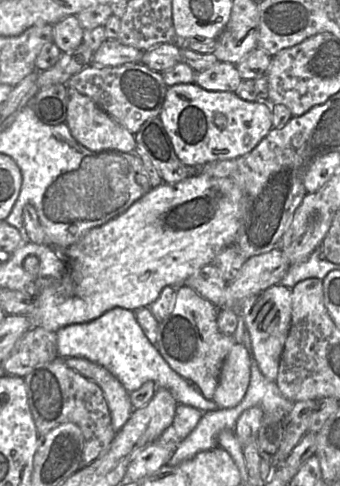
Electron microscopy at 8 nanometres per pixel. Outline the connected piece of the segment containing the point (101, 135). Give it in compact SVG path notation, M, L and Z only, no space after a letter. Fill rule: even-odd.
M67 87L67 116L65 123L68 126L72 137L80 145L91 151L117 150L131 153L135 151L135 134L132 134L124 126L110 117L88 96L69 87Z

